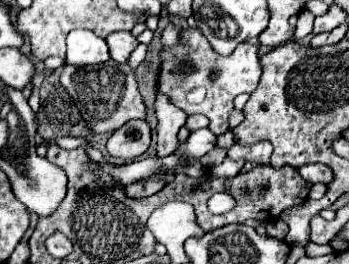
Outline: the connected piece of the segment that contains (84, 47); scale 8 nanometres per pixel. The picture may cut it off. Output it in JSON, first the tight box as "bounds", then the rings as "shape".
{"bounds":[67,29,109,67],"shape":[[[75,29],[67,35],[67,63],[85,67],[99,65],[109,59],[109,49],[105,39],[97,37],[87,29]]]}

